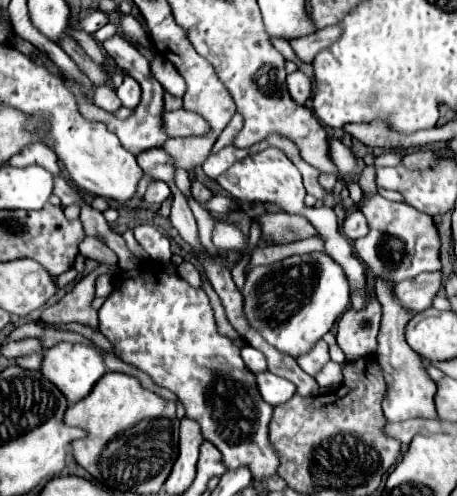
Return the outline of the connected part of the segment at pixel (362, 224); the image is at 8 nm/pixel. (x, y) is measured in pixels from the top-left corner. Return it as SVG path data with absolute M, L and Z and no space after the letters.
M361 211L349 215L343 223L343 233L349 237L349 239L361 239L365 237L369 231L369 225L367 225L367 219Z

